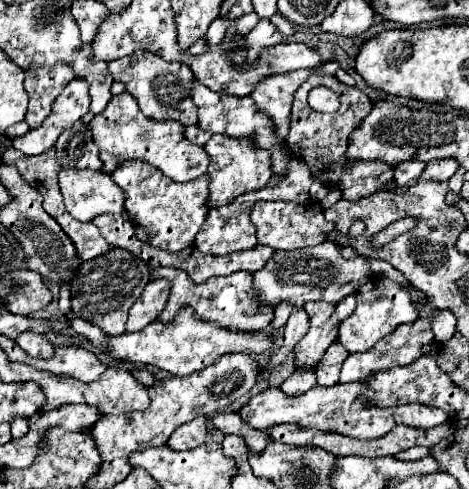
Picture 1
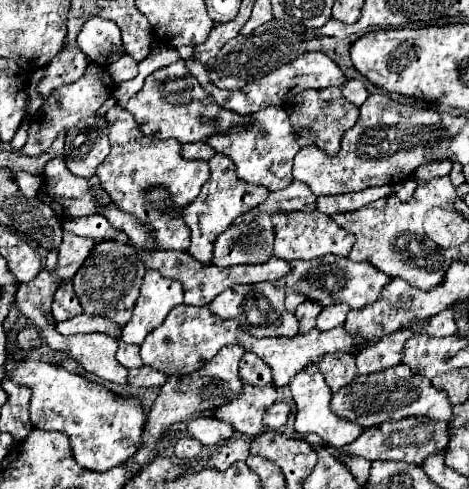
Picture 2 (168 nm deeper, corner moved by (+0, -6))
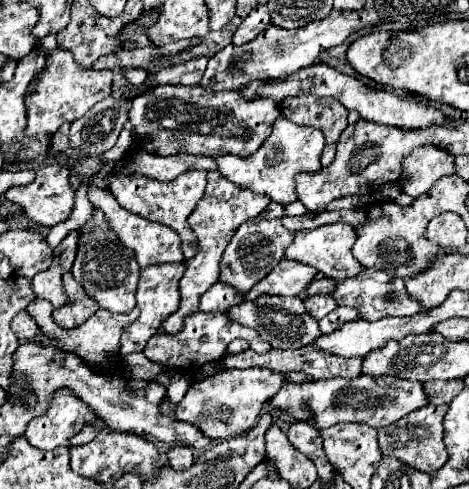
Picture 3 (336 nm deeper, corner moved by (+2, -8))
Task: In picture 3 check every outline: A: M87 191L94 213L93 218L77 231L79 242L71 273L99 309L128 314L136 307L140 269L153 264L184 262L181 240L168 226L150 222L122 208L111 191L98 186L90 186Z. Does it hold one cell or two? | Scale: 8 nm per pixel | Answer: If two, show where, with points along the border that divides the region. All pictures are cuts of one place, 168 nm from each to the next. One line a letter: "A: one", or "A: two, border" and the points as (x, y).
A: two, border (94, 210), (97, 208), (102, 213), (109, 229), (126, 248), (133, 252), (140, 268)

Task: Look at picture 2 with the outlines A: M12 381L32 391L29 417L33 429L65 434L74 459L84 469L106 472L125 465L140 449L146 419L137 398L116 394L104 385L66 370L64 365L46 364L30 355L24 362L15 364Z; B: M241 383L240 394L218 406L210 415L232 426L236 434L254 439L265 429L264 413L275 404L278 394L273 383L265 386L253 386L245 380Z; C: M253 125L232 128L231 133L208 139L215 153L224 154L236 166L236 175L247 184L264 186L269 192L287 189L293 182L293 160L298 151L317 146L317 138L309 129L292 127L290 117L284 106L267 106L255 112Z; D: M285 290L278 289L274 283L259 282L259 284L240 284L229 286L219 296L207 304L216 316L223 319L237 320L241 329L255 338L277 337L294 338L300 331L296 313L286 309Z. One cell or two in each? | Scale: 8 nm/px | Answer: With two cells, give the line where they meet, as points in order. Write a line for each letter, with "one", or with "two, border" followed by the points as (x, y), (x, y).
A: one
B: one
C: one
D: one

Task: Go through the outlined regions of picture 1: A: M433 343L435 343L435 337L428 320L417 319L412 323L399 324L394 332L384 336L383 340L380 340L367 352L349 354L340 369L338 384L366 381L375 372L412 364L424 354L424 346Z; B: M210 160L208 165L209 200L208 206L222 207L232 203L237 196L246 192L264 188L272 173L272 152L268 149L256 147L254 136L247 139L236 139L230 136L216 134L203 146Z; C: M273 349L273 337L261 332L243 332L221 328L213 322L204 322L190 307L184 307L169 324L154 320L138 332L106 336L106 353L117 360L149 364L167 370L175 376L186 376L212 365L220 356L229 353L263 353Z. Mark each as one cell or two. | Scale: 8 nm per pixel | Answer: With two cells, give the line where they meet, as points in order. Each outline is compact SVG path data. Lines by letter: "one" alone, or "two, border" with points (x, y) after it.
A: one
B: one
C: one

